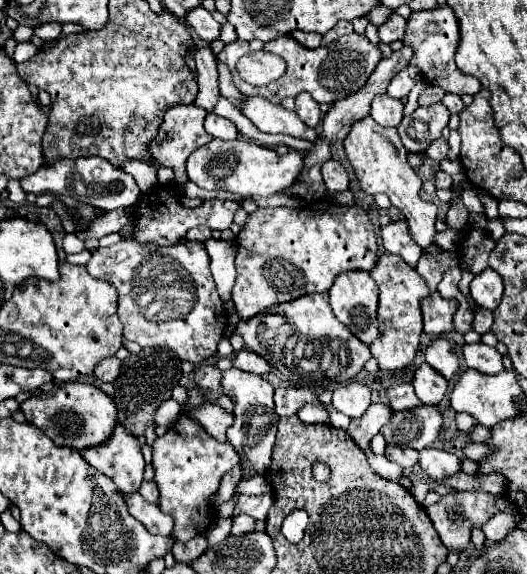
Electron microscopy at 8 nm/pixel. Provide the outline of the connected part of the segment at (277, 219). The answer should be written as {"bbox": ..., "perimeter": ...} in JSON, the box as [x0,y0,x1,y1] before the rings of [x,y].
{"bbox":[233,207,377,319],"perimeter":[[[275,207],[275,209],[257,209],[247,217],[245,229],[237,235],[237,281],[233,287],[233,303],[239,311],[241,319],[249,319],[263,309],[293,301],[297,297],[309,293],[323,293],[329,291],[335,277],[345,271],[371,271],[377,261],[377,239],[373,233],[373,225],[369,215],[361,207],[343,207],[339,209],[289,209],[289,207]]]}

